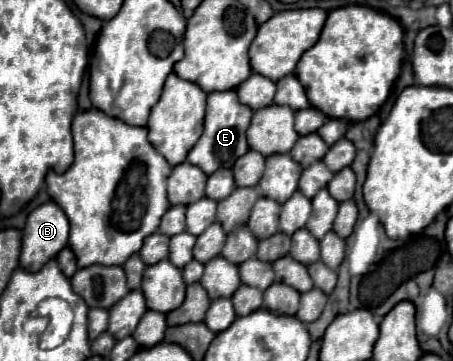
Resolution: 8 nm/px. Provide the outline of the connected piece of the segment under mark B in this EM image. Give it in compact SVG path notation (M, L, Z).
M46 202L28 214L20 268L26 272L38 272L64 246L68 246L68 218L56 202Z

